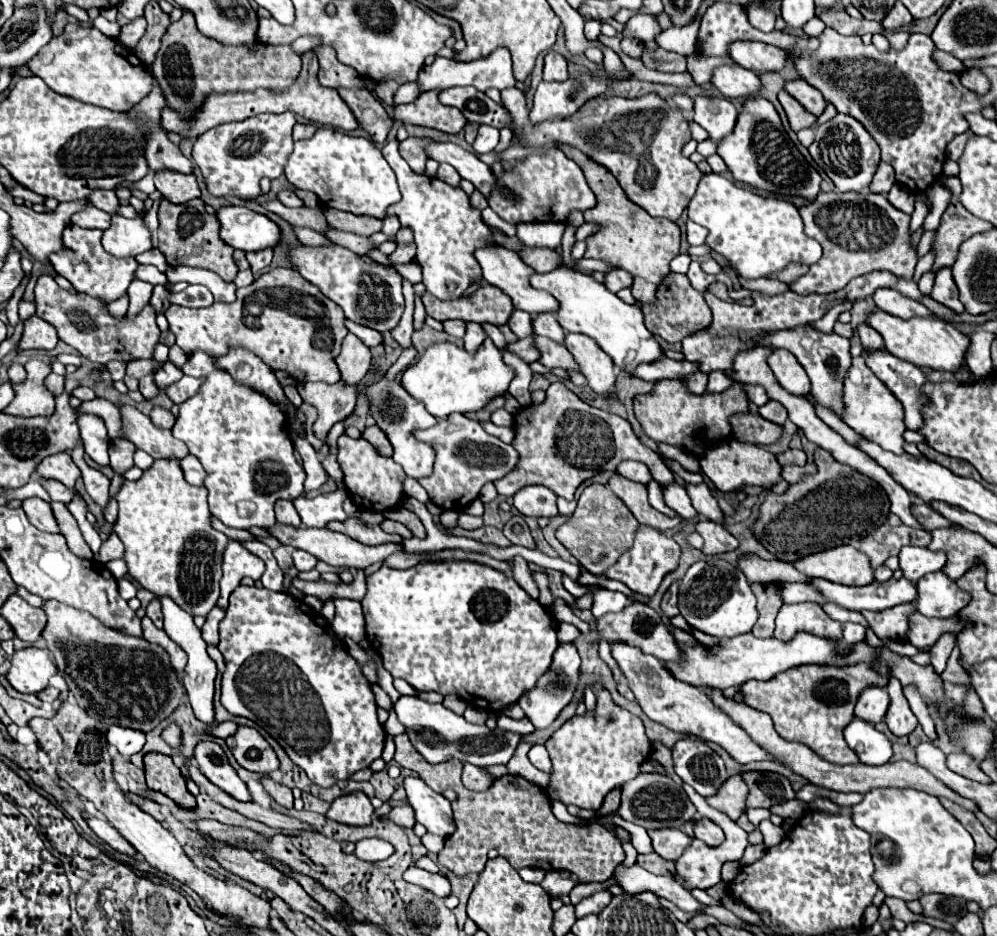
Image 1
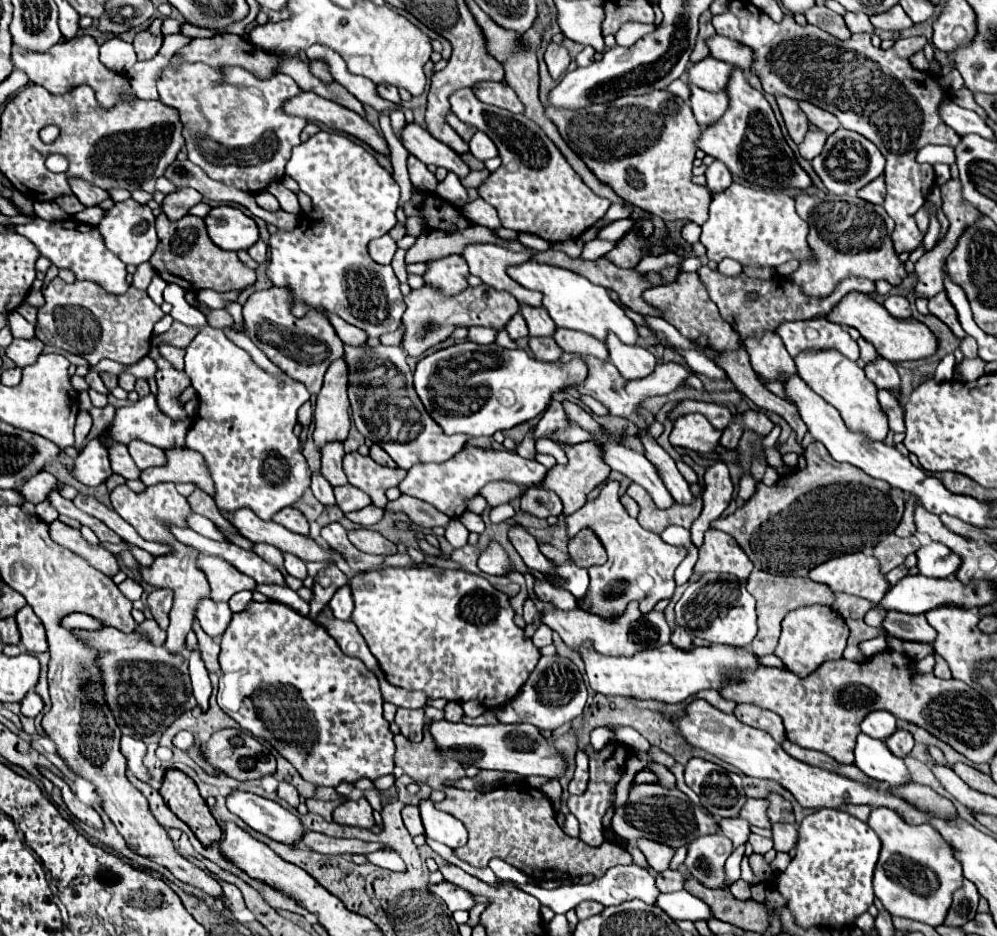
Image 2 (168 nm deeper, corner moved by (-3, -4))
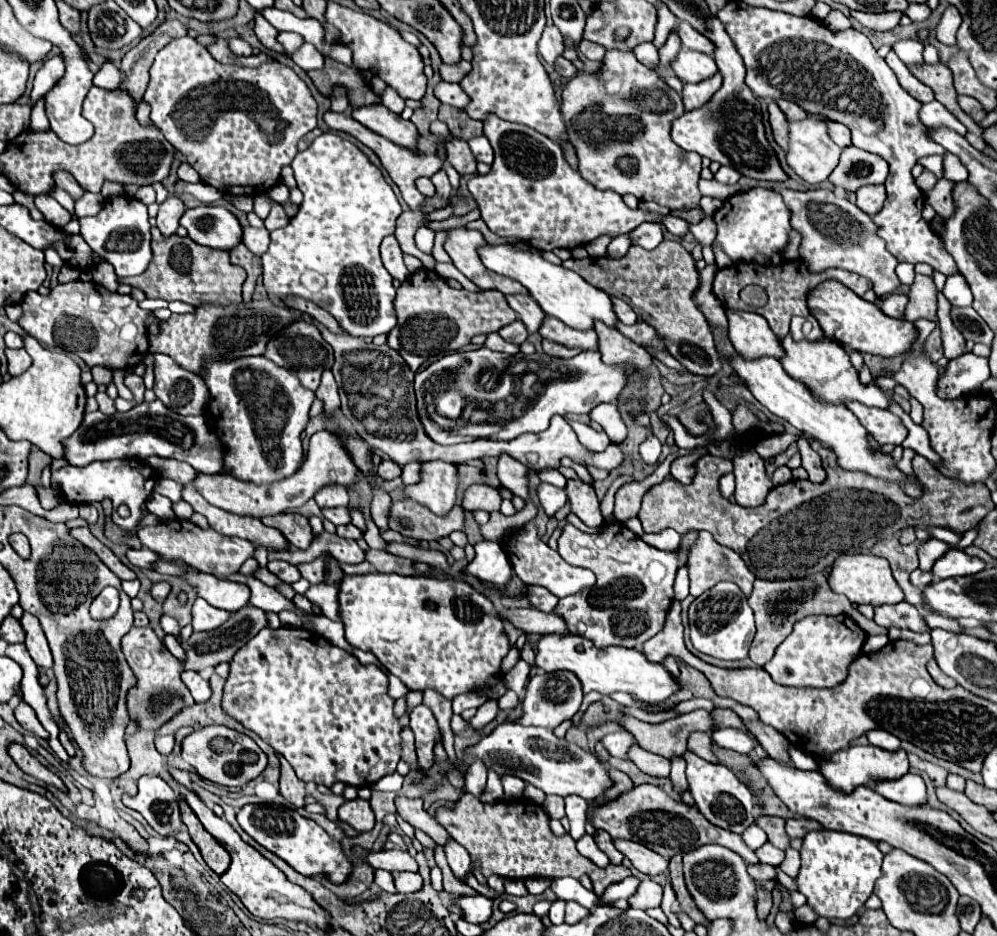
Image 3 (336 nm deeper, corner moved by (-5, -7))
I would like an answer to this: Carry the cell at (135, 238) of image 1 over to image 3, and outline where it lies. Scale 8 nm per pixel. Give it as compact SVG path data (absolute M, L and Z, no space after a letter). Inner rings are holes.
M117 196L107 198L103 208L89 218L79 218L79 234L85 238L89 248L99 254L105 262L115 268L119 278L139 276L145 272L151 260L151 226L147 216L147 206L133 196Z

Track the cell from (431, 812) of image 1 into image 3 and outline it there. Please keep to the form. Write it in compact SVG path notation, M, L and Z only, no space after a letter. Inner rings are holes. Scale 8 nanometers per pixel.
M449 840L449 844L443 846L443 850L447 854L447 862L449 862L453 874L461 882L467 882L467 876L471 872L471 856L469 856L469 852L461 844L457 844L455 840Z

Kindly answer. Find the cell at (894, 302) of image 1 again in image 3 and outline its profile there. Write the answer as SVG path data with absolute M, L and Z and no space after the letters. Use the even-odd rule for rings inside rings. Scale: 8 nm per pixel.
M889 294L883 298L881 302L881 310L883 314L891 316L891 318L901 318L903 312L905 312L905 306L907 306L907 296L905 294Z

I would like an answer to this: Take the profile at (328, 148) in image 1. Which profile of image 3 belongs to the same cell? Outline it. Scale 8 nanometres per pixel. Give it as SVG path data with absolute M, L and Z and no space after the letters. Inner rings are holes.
M325 132L321 134L305 152L299 152L291 164L297 180L297 188L303 192L303 202L299 212L289 220L289 224L281 230L271 232L269 250L263 258L263 286L269 294L269 300L281 304L285 294L301 296L323 310L329 310L333 318L337 318L339 326L351 334L361 338L373 338L377 334L389 334L389 330L397 324L395 318L395 288L393 278L385 270L379 244L383 236L395 232L395 220L401 214L401 206L391 186L385 182L381 170L373 166L367 156L349 140Z

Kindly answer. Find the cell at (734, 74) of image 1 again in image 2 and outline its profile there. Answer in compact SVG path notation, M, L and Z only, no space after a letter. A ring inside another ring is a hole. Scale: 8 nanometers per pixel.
M707 57L691 67L687 67L691 81L705 91L727 91L727 79L731 75L731 65L719 59Z

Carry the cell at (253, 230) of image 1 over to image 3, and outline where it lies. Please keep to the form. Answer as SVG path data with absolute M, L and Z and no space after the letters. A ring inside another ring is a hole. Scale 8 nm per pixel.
M219 206L187 208L179 224L193 242L209 248L231 250L243 238L239 220L227 208Z

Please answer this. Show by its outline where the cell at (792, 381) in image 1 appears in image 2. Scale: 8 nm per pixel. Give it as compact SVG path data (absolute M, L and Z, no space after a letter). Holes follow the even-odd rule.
M765 333L763 339L747 339L743 345L751 357L753 369L767 381L777 381L777 375L797 375L795 361L777 333Z

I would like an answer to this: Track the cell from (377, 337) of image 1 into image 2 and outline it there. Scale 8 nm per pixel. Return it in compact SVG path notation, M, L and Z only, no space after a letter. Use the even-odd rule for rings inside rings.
M329 313L329 321L331 321L335 333L339 335L339 339L341 339L345 345L355 345L355 347L359 347L359 345L367 343L367 333L365 333L365 331L359 331L359 327L351 327L347 321L343 321L341 317L337 317L337 315L333 315L333 313Z

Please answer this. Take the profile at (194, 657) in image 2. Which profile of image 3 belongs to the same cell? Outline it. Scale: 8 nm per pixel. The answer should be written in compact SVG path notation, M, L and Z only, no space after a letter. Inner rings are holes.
M187 670L187 672L183 672L183 674L181 674L181 678L183 678L185 686L189 688L189 692L191 692L191 696L193 696L193 700L195 700L195 702L205 702L207 698L211 698L209 682L207 682L207 680L203 680L197 672Z

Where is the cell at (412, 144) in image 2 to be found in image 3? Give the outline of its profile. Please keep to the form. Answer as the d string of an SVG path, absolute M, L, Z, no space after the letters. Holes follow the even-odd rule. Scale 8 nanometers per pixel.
M371 104L371 106L353 106L351 108L351 116L361 122L363 126L367 126L369 130L377 132L379 136L399 144L399 146L407 146L413 148L417 144L417 128L413 126L413 122L403 120L399 114L393 114L389 108L385 108L383 104Z

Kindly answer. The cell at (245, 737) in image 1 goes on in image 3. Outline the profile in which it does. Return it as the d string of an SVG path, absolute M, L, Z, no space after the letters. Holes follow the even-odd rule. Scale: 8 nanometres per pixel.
M205 726L205 728L195 728L193 734L185 736L181 742L181 756L183 760L197 770L197 774L205 780L211 780L221 786L243 786L257 778L265 766L267 766L267 756L261 752L261 748L247 736L237 730L231 730L227 726ZM215 738L223 738L225 746L223 752L215 752L211 748L211 742Z

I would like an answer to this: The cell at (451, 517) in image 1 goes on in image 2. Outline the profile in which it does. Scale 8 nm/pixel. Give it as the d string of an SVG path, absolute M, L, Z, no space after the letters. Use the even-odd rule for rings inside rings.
M451 519L451 521L447 523L447 527L445 527L445 539L447 539L455 549L467 545L467 537L469 537L469 531L467 531L467 527L465 527L459 519Z

